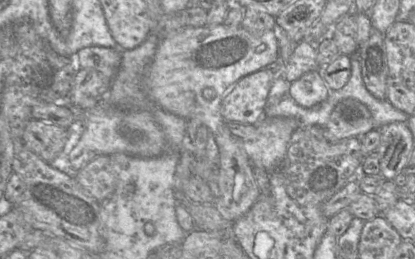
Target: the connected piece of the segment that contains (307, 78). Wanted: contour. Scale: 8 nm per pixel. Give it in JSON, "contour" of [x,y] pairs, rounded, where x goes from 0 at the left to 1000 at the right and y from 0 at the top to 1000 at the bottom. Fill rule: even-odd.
{"contour":[[[771,266],[742,274],[696,324],[694,367],[723,409],[749,417],[786,386],[793,340]]]}

